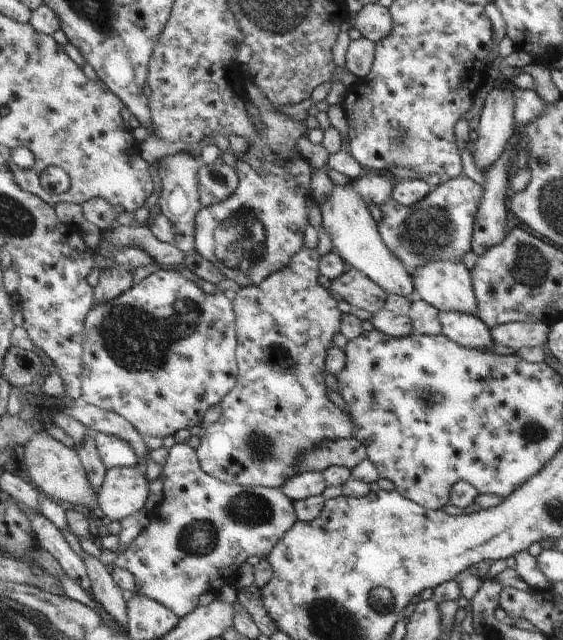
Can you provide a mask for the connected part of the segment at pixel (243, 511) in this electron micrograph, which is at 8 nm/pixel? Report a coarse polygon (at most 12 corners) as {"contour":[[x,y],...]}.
{"contour":[[175,444],[157,518],[113,568],[179,618],[297,524]]}

